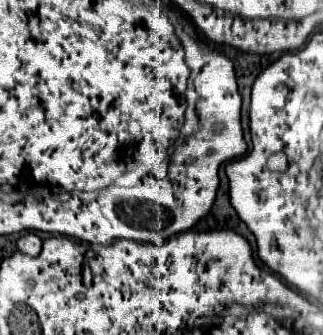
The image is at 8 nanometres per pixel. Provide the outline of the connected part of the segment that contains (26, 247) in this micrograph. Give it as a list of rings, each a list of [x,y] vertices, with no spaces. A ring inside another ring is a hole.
[[[25,233],[17,241],[17,249],[27,253],[27,255],[39,255],[39,251],[41,251],[41,237],[35,235],[35,233]]]

